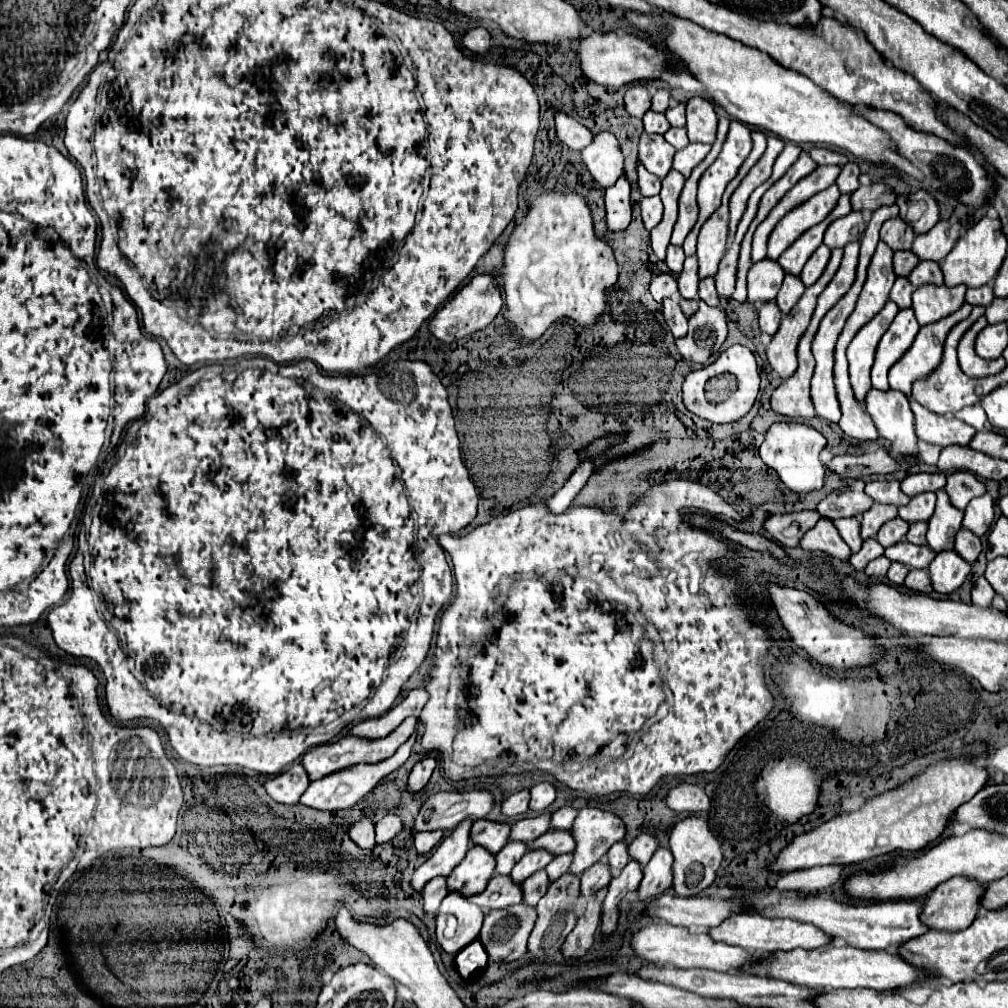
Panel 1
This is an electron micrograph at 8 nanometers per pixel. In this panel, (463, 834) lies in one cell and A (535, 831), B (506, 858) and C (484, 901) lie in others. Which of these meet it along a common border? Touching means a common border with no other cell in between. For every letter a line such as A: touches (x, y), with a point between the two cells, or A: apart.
A: apart
B: apart
C: apart

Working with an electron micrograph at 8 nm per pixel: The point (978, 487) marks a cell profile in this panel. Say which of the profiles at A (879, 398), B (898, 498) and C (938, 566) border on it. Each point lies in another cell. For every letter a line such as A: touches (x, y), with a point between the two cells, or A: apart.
A: apart
B: apart
C: apart

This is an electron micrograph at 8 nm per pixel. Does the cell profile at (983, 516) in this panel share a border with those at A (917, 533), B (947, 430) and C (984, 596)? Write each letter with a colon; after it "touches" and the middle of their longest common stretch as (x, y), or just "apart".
A: apart
B: apart
C: apart

